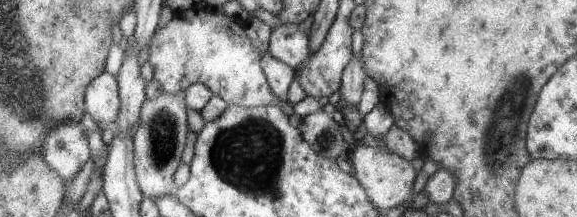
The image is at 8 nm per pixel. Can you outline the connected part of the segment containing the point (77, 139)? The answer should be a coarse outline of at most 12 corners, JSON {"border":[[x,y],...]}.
{"border":[[82,123],[45,135],[45,158],[68,183],[90,159]]}

